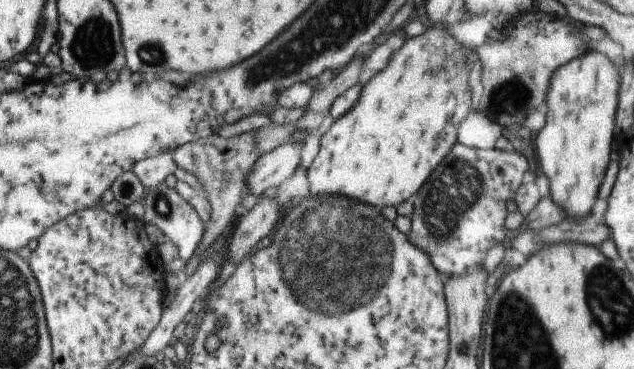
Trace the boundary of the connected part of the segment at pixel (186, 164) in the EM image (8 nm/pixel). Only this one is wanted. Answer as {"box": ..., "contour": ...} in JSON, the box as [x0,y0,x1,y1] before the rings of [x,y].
{"box":[172,129,261,278],"contour":[[[253,129],[228,139],[219,138],[216,133],[207,134],[203,138],[197,138],[192,142],[177,146],[172,151],[176,167],[196,177],[196,181],[204,189],[211,207],[210,218],[204,223],[207,232],[203,235],[205,241],[201,247],[202,251],[195,252],[194,256],[191,256],[188,262],[182,266],[182,272],[187,278],[193,275],[196,267],[200,264],[199,257],[203,255],[203,250],[207,249],[218,235],[223,235],[225,228],[229,228],[235,207],[239,204],[248,207],[252,202],[250,192],[246,189],[246,173],[261,155],[255,152],[252,141],[253,133],[256,130]]]}

